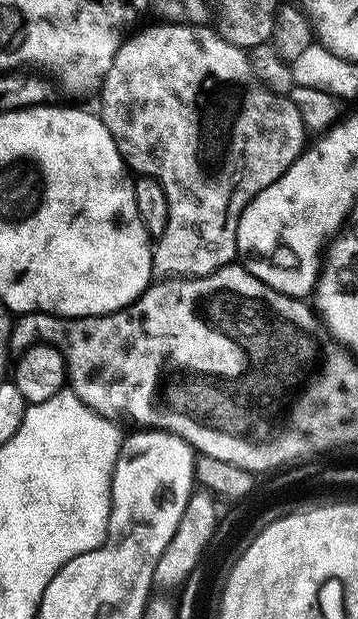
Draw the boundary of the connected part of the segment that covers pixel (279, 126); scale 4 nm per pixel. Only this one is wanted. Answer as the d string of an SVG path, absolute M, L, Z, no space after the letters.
M154 23L151 29L142 29L135 37L127 36L118 49L117 59L102 88L102 109L100 116L102 122L108 127L108 131L124 147L129 160L143 161L146 164L145 176L155 177L164 187L164 193L168 195L168 227L156 239L154 250L153 272L159 278L166 279L171 275L183 275L186 277L203 277L209 273L215 273L217 269L223 269L238 257L238 224L240 215L248 207L248 203L264 187L276 183L288 167L297 159L302 150L307 148L308 130L301 121L300 111L297 110L289 96L273 93L266 89L254 77L250 66L250 58L247 50L240 46L233 46L226 42L218 33L217 28L210 25L172 25L169 23Z

